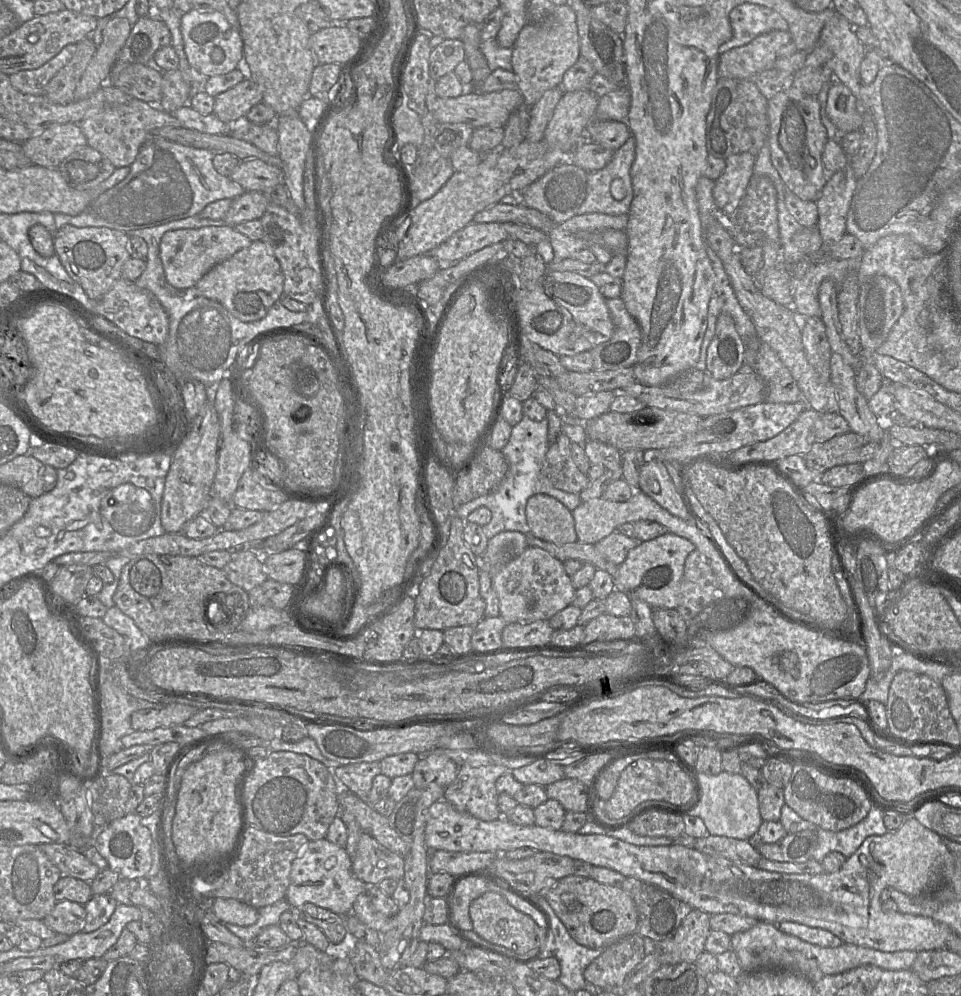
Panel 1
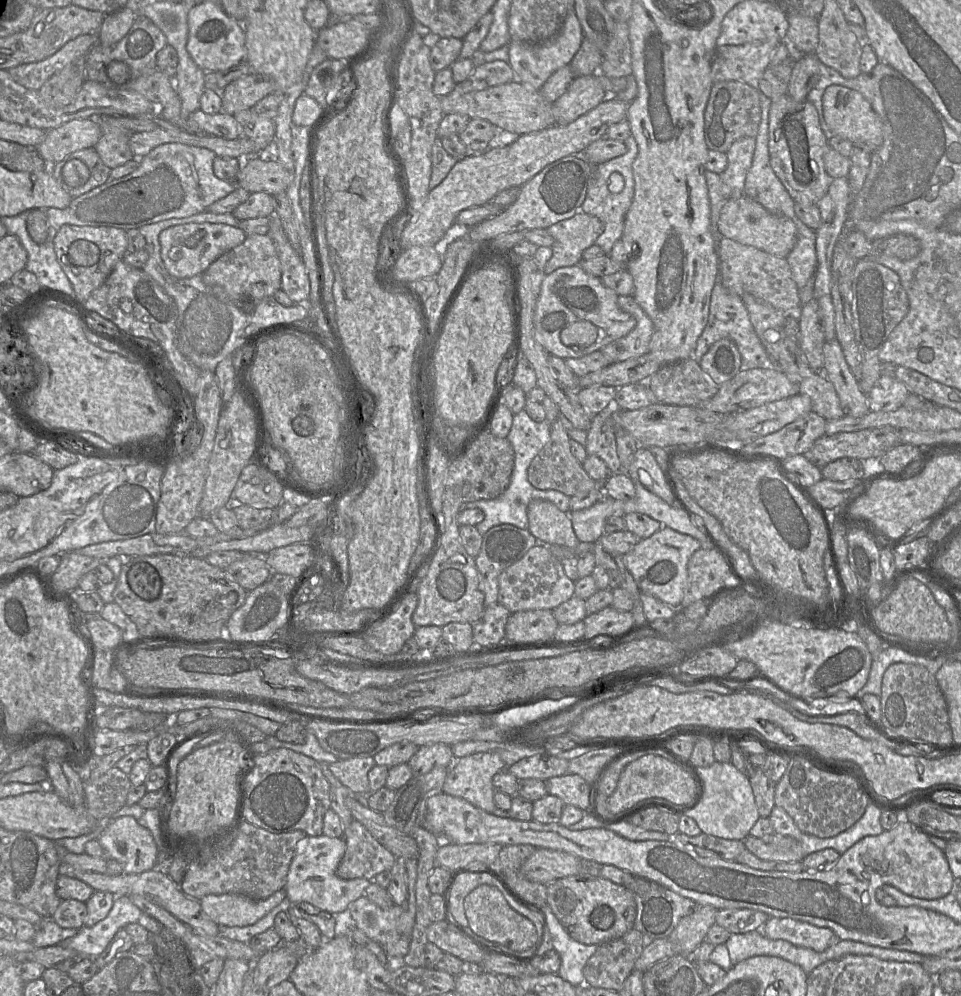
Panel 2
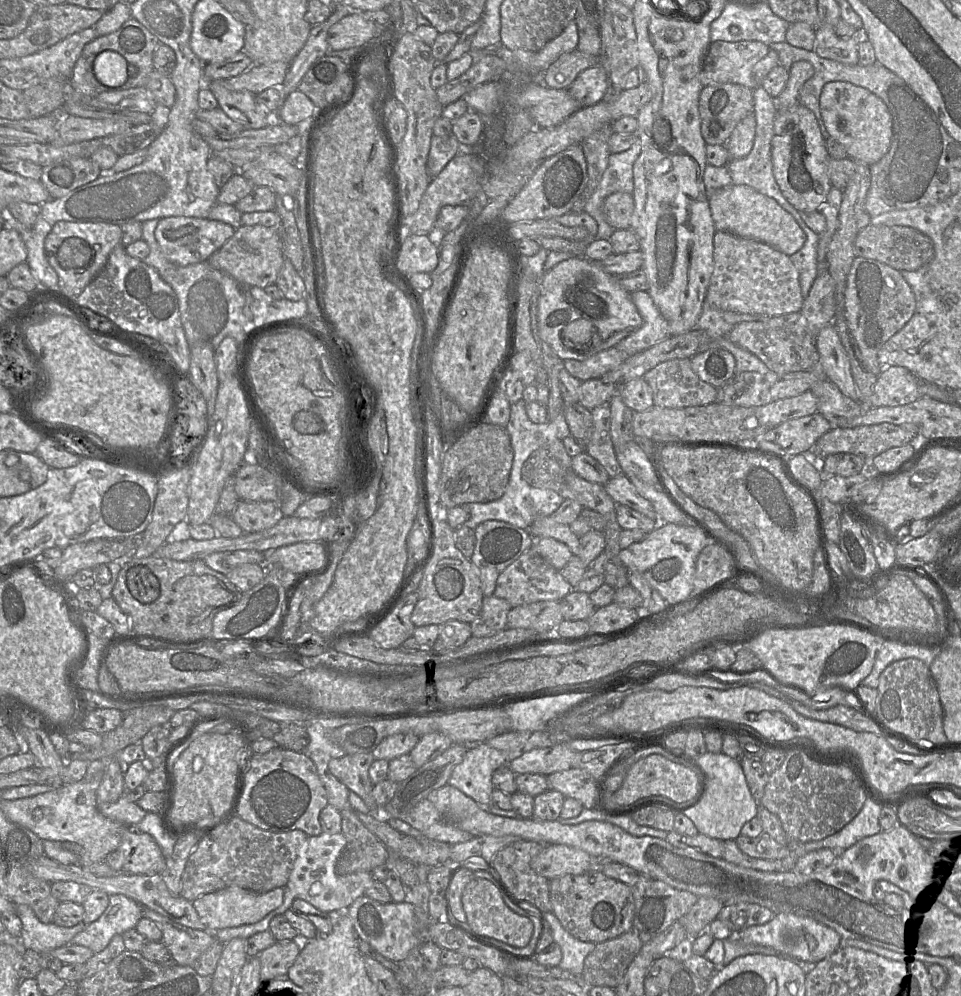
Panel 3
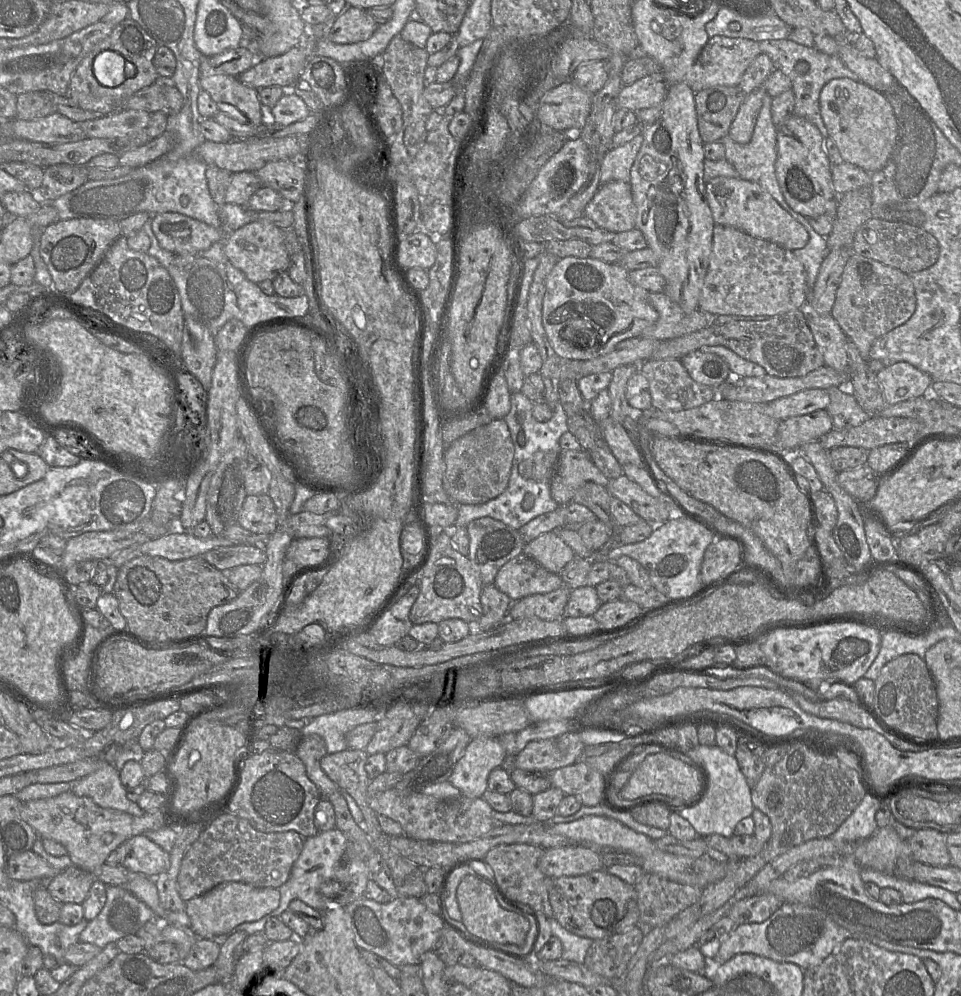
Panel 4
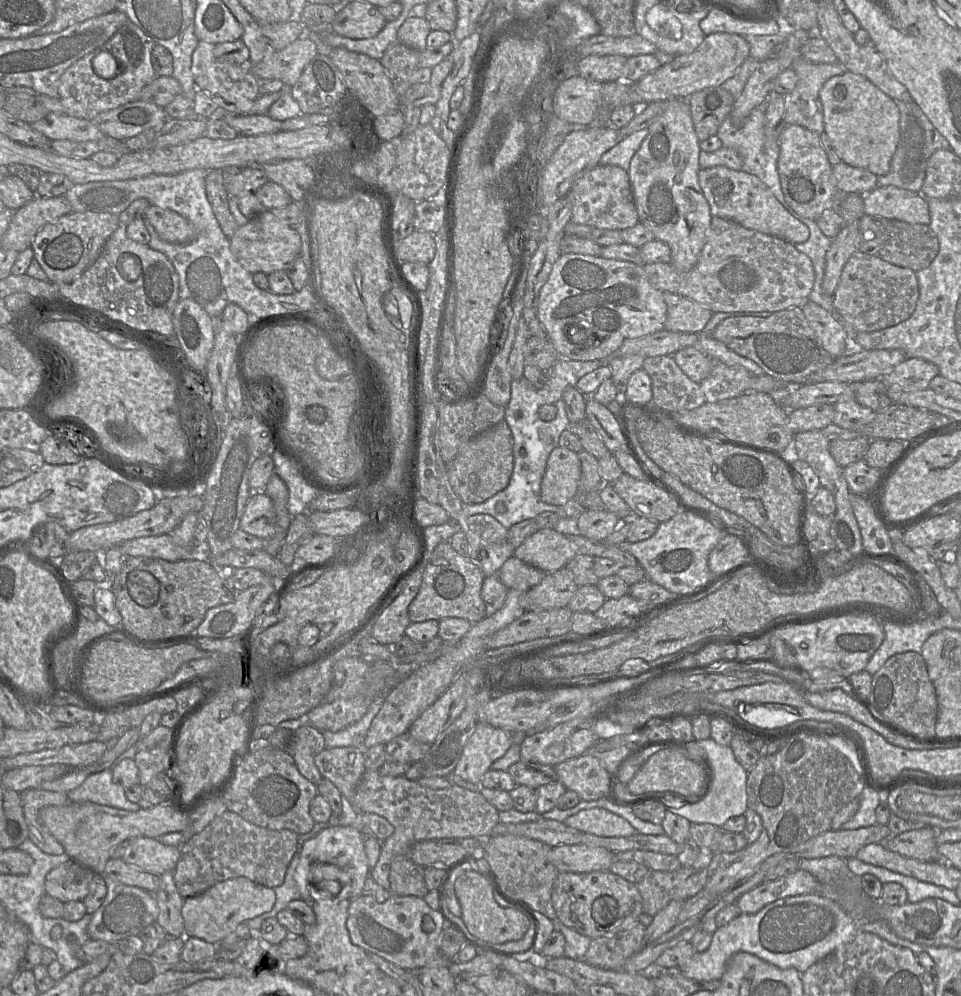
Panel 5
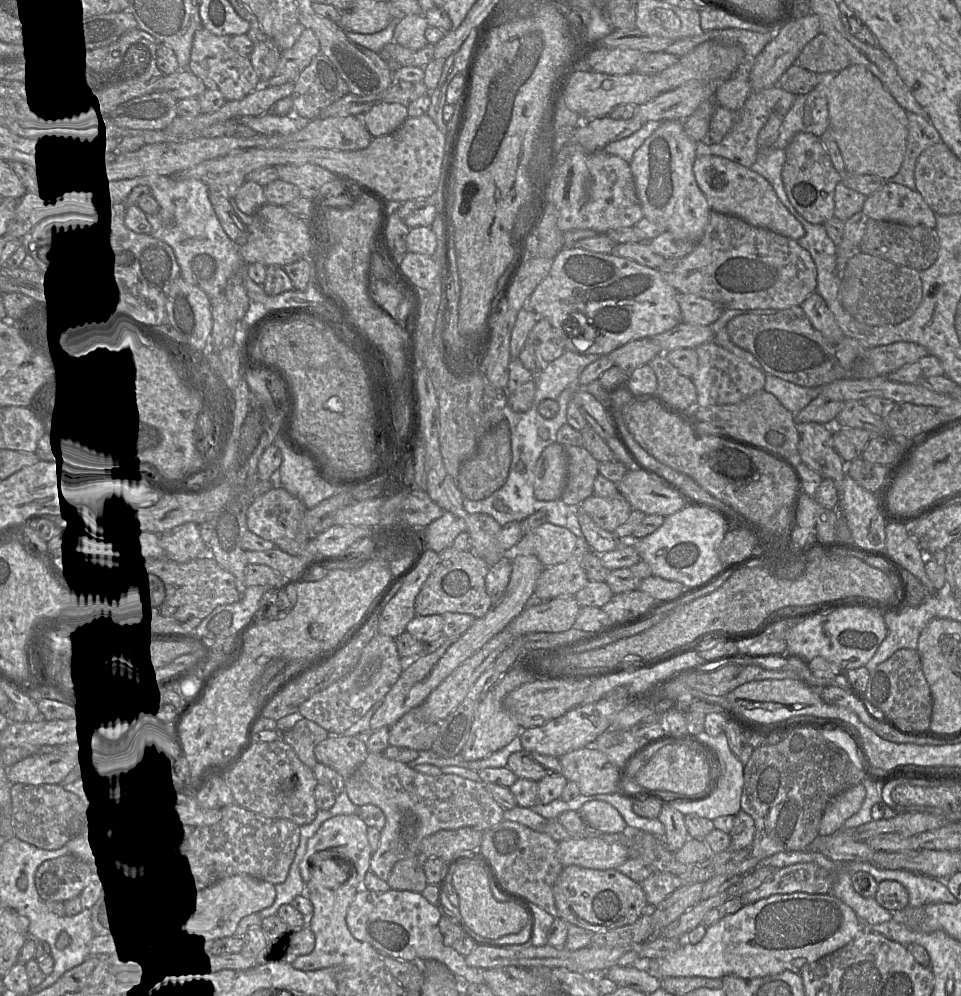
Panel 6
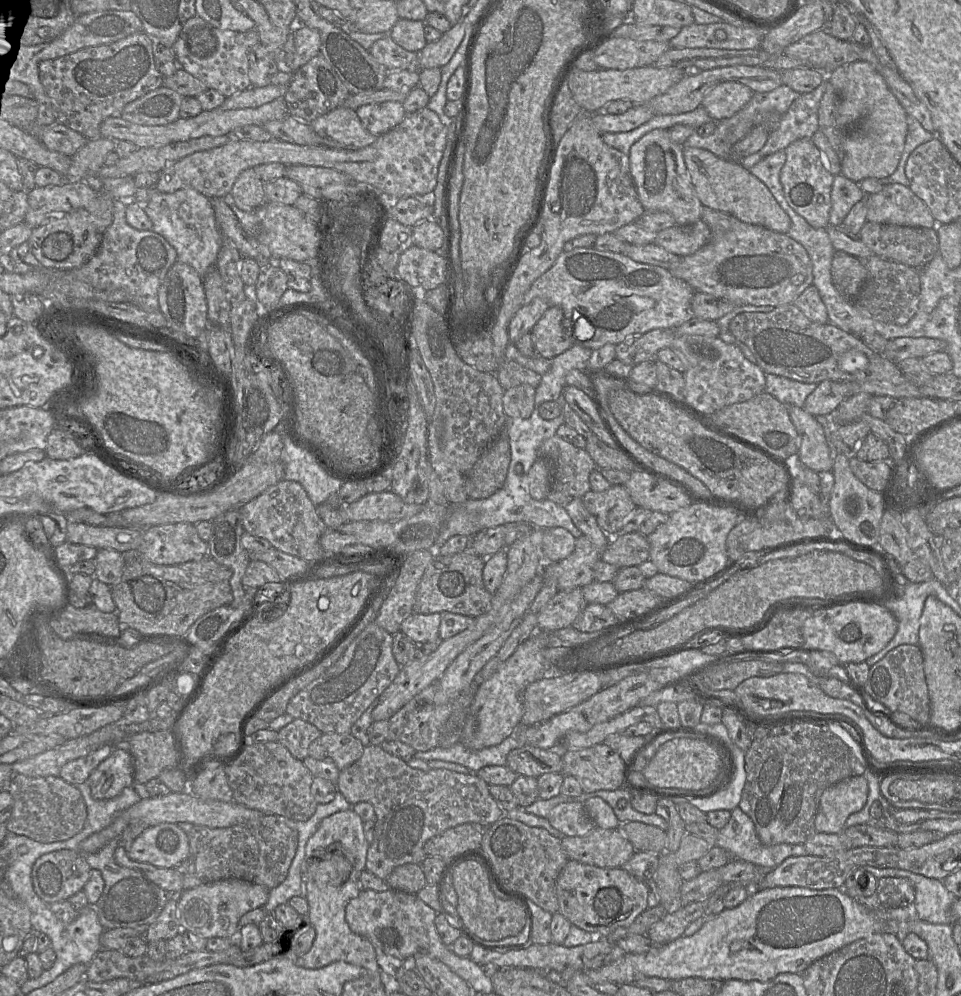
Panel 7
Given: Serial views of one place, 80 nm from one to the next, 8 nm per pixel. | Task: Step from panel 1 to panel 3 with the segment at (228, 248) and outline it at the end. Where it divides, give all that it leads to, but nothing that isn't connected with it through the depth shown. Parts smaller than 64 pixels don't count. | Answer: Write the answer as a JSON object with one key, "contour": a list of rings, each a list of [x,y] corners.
{"contour":[[[178,216],[160,219],[154,236],[167,260],[179,266],[188,266],[207,261],[234,233],[232,226],[220,221]]]}

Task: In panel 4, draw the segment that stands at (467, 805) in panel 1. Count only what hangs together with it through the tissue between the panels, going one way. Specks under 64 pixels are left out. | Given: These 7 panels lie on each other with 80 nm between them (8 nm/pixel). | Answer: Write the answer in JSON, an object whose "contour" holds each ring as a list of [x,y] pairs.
{"contour":[[[478,736],[471,738],[464,754],[456,763],[448,781],[458,788],[463,796],[482,797],[487,790],[488,777],[492,770],[501,767],[507,753],[497,736]]]}

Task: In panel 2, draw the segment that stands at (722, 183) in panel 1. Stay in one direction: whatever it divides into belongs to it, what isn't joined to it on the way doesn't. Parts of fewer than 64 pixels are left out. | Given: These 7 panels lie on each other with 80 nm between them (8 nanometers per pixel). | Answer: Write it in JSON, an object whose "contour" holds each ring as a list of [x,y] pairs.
{"contour":[[[743,137],[735,141],[727,151],[727,166],[719,174],[730,189],[730,197],[744,194],[747,172],[751,166],[755,150],[755,138]]]}

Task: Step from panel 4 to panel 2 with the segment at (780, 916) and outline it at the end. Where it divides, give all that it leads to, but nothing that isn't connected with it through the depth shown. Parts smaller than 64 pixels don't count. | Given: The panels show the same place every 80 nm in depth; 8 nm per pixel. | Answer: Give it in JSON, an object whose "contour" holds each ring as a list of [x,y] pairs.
{"contour":[[[769,917],[760,932],[772,940],[785,940],[797,947],[823,952],[839,940],[829,928],[792,918]]]}

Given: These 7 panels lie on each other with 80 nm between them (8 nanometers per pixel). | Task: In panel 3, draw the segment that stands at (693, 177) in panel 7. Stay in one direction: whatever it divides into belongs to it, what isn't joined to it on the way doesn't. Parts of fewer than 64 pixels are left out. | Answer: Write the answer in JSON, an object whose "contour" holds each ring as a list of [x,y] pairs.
{"contour":[[[731,184],[716,189],[709,195],[708,202],[716,231],[726,231],[763,242],[788,256],[804,245],[806,235],[793,216],[774,199],[748,185]]]}

